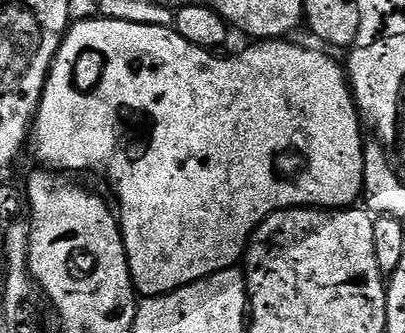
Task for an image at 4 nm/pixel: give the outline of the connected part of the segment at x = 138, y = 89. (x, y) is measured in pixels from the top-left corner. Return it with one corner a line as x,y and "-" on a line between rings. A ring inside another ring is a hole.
94,16
95,18
87,18
84,22
76,21
74,25
68,29
67,35
63,37
62,44
59,45
59,51
55,57
55,63
51,65
51,71
47,77
47,83
43,89
43,95
39,101
39,111
35,114
35,124
33,127
33,146
35,142
35,158
39,161
38,165
43,168
52,168
57,172
63,170
104,170
107,178
111,181
111,186
115,189
115,194
119,197
119,206
117,205
117,217
119,227
123,229
123,243
125,244
125,252
129,260
129,268
131,269
131,278
134,280
138,293
148,298
155,298
159,294
168,294
182,286
193,284
202,278
213,276
222,270
232,269
236,265
235,262
244,257
248,241
256,228
266,220
269,215
274,214
277,210
289,210
292,208
351,208
360,201
363,193
363,144
365,134
359,131
359,122
361,123
361,115
359,107
355,105
355,97
351,95
351,83
347,80
344,67
339,66
330,58
329,55
323,55
319,50
310,50
307,46
298,46
297,43
291,42
295,40
259,40
248,50
243,50
240,54
232,53
226,58
219,58
210,50
203,50
200,46
189,44
189,40
185,40
174,28
169,26
150,26
149,24
129,24
125,20
109,20
102,16

